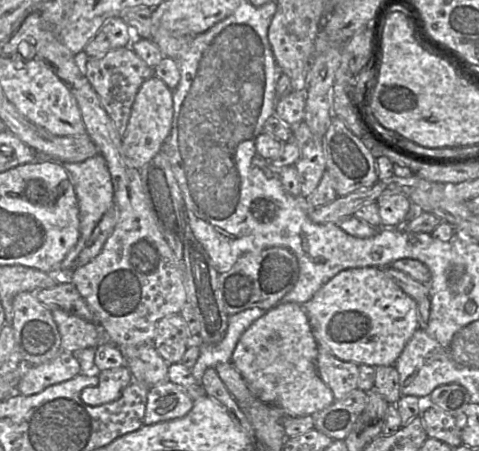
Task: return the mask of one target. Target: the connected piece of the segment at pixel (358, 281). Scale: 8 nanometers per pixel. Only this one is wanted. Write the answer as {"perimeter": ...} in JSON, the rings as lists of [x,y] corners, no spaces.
{"perimeter":[[[377,267],[341,271],[303,307],[318,346],[326,345],[336,358],[358,365],[394,365],[418,328],[418,303]]]}

